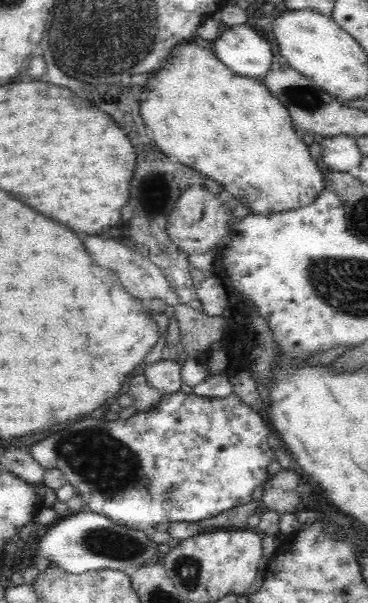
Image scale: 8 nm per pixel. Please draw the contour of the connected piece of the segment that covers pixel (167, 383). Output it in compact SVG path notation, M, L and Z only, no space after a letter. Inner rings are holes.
M162 359L152 366L146 366L143 374L150 386L168 395L182 390L181 368L182 365L174 360Z

